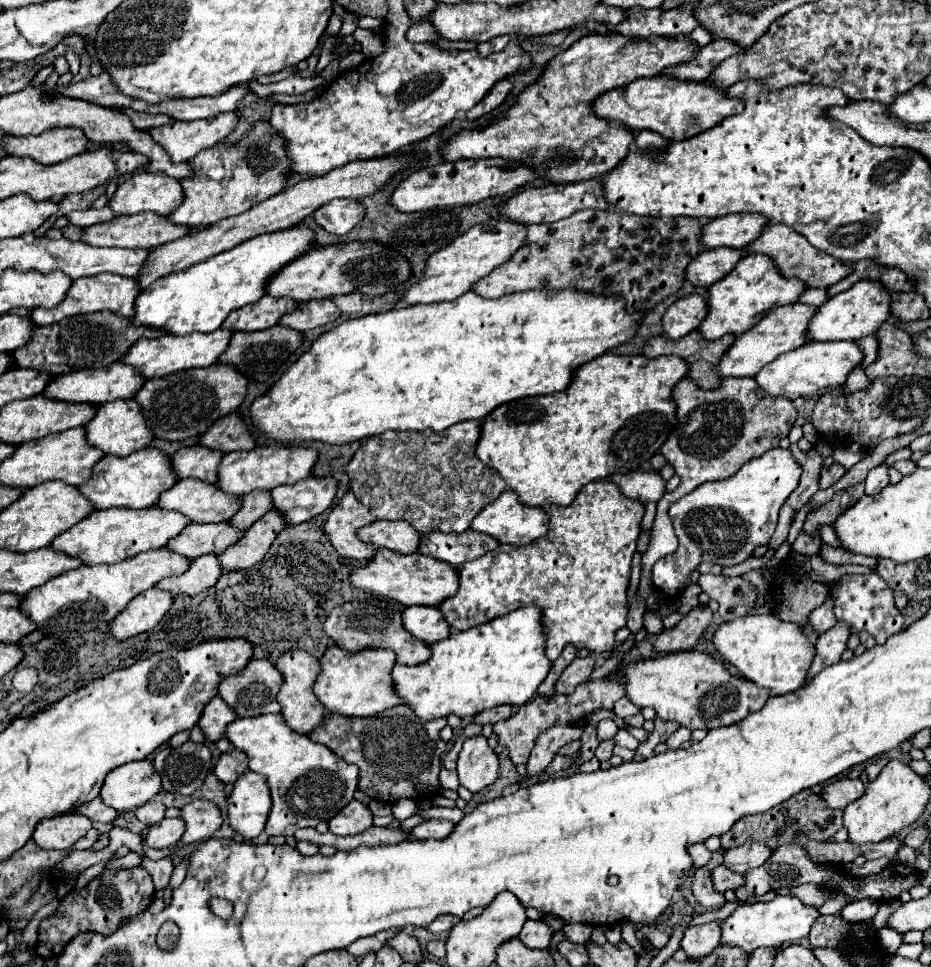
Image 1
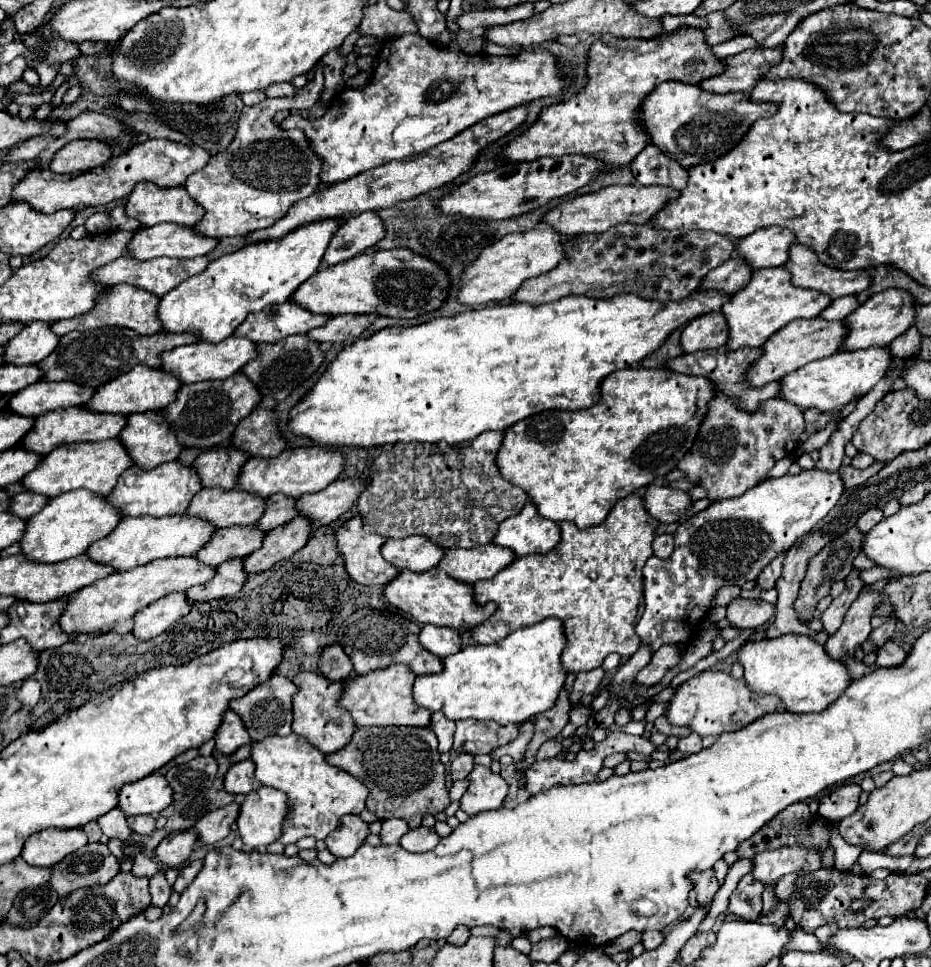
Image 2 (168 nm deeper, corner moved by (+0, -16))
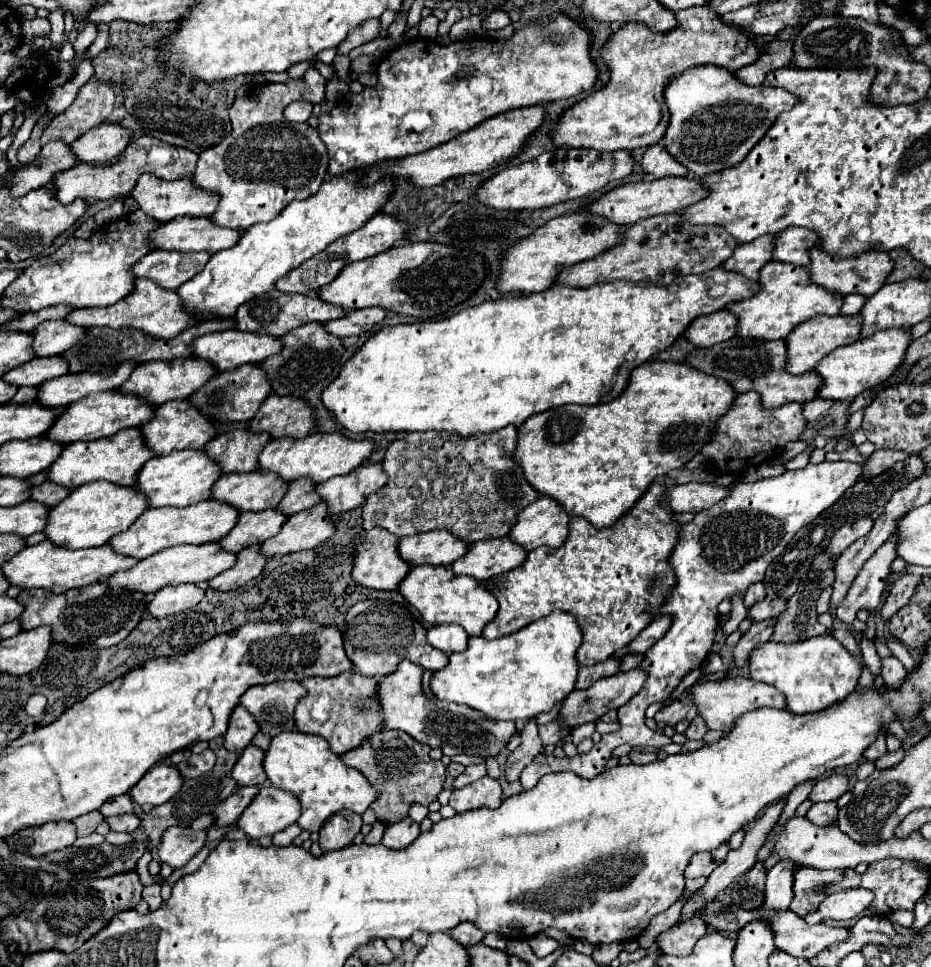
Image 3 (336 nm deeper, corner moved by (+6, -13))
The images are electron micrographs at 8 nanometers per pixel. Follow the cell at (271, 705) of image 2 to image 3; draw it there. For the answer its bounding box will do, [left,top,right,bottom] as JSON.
[241,681,305,735]

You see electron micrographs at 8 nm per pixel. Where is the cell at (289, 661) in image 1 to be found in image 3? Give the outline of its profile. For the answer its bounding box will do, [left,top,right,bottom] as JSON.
[295,671,383,755]

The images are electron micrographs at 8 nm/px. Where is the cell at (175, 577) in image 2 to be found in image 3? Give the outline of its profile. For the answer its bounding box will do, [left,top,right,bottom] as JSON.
[107,543,235,593]

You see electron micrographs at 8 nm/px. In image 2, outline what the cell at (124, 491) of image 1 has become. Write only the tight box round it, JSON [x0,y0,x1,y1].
[107,462,203,516]

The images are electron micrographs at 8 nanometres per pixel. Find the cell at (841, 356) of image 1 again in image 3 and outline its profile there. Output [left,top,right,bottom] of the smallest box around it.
[813,329,911,401]

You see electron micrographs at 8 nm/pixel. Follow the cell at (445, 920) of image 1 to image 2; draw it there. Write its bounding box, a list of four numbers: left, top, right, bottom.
[447,926,471,946]

